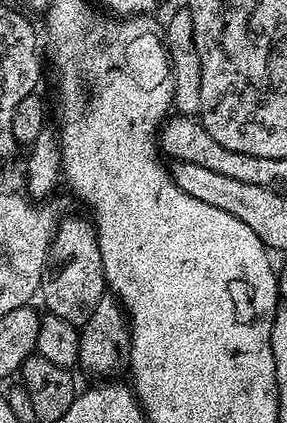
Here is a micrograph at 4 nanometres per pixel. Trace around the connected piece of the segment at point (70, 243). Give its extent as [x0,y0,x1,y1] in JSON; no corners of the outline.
[39,218,106,328]

